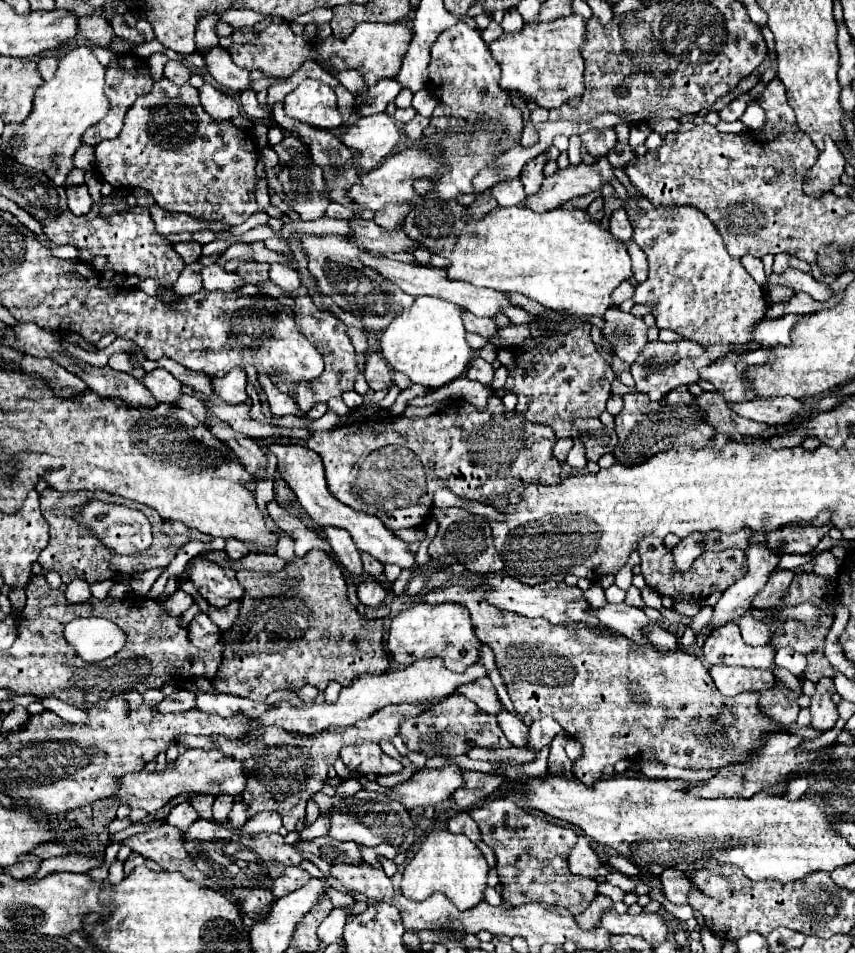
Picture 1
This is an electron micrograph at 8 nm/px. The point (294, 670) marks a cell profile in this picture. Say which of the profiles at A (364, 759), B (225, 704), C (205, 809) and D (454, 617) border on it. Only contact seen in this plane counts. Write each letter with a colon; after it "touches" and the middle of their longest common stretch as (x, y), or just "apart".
A: apart
B: touches (239, 695)
C: apart
D: touches (385, 647)

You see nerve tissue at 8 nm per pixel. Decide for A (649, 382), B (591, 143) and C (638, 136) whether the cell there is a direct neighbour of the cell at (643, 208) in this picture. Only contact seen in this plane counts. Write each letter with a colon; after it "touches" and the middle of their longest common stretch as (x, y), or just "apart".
A: touches (694, 340)
B: apart
C: apart

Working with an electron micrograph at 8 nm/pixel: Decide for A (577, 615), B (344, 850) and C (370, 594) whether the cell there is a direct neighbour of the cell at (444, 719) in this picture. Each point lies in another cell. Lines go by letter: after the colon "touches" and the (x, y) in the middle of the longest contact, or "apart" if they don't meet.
A: apart
B: apart
C: apart

